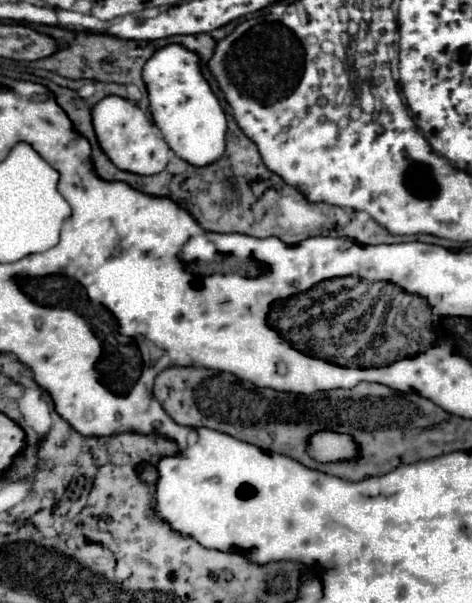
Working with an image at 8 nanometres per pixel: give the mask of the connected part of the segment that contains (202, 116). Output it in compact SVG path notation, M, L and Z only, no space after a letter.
M166 44L144 64L144 84L154 124L175 154L195 167L214 164L226 148L226 114L200 68L200 56L182 44Z

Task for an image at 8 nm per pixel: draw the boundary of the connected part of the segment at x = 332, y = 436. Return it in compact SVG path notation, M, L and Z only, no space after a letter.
M324 430L324 432L318 432L310 438L308 452L318 462L350 460L358 454L358 444L354 444L354 440L350 440L350 436Z

